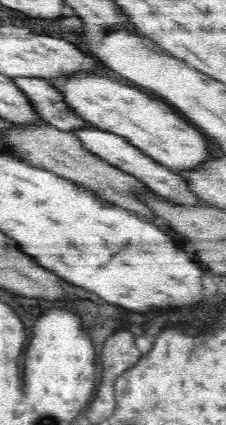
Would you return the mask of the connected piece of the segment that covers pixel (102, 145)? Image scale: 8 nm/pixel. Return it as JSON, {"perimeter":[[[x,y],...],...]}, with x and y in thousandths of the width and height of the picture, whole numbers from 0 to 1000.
{"perimeter":[[[412,299],[314,311],[376,341],[385,353],[438,367],[438,372],[469,376],[487,388],[562,402],[562,407],[597,414],[597,419],[633,426],[633,431],[695,459],[721,461],[739,471],[761,471],[783,480],[814,480],[819,485],[903,480],[898,468],[872,464],[872,459],[827,440],[827,426],[819,426],[792,407],[774,407],[774,402],[761,402],[748,393],[695,384],[624,351],[588,344],[553,322],[531,322],[496,311]]]}

